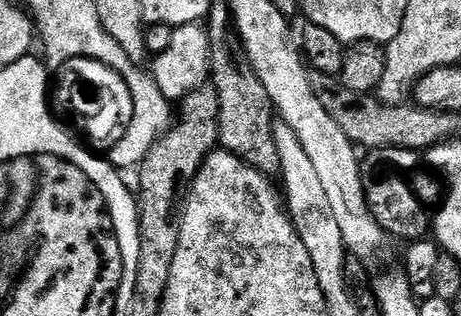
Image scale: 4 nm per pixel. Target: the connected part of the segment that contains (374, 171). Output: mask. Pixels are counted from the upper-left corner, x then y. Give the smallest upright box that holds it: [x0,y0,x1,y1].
[361,149,432,243]

